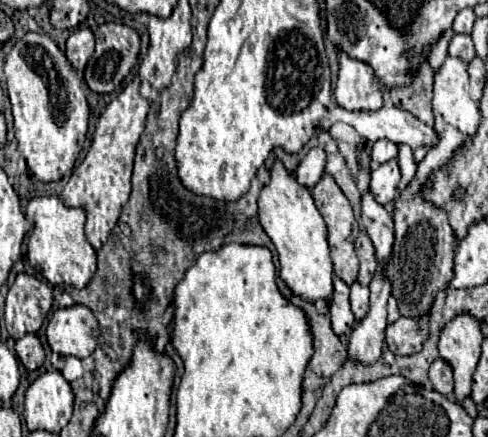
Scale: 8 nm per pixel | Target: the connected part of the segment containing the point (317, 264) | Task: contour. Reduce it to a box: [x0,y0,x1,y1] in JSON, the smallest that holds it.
[259,160,333,300]

